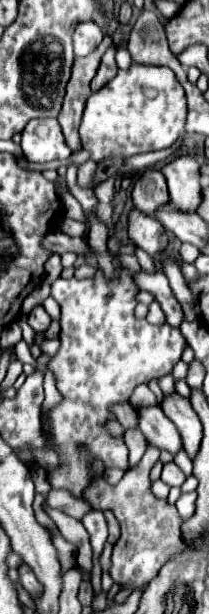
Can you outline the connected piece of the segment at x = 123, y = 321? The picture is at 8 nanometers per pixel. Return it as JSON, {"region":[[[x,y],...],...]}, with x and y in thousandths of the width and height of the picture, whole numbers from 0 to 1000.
{"region":[[[550,415],[560,422],[560,438],[541,438],[541,451],[512,458],[502,445],[483,438],[455,441],[445,451],[426,454],[301,454],[282,451],[254,461],[244,484],[282,493],[292,500],[292,542],[282,542],[282,572],[244,581],[225,591],[225,601],[263,614],[263,627],[301,647],[292,656],[273,656],[254,666],[206,673],[234,686],[234,702],[206,702],[206,712],[234,721],[263,721],[263,738],[282,741],[282,757],[273,764],[225,770],[225,783],[244,796],[311,796],[330,800],[359,813],[397,809],[397,800],[464,780],[464,774],[435,767],[426,754],[445,748],[483,751],[512,764],[560,761],[560,764],[608,764],[608,725],[589,712],[541,712],[512,699],[512,689],[550,682],[550,676],[522,669],[531,660],[617,653],[636,634],[675,624],[713,624],[722,617],[770,617],[780,611],[809,611],[837,598],[837,591],[866,585],[895,559],[876,542],[847,533],[818,529],[722,529],[694,520],[646,520],[636,507],[656,497],[656,477],[675,474],[646,464],[646,448],[675,440],[656,428],[651,415]]]}

